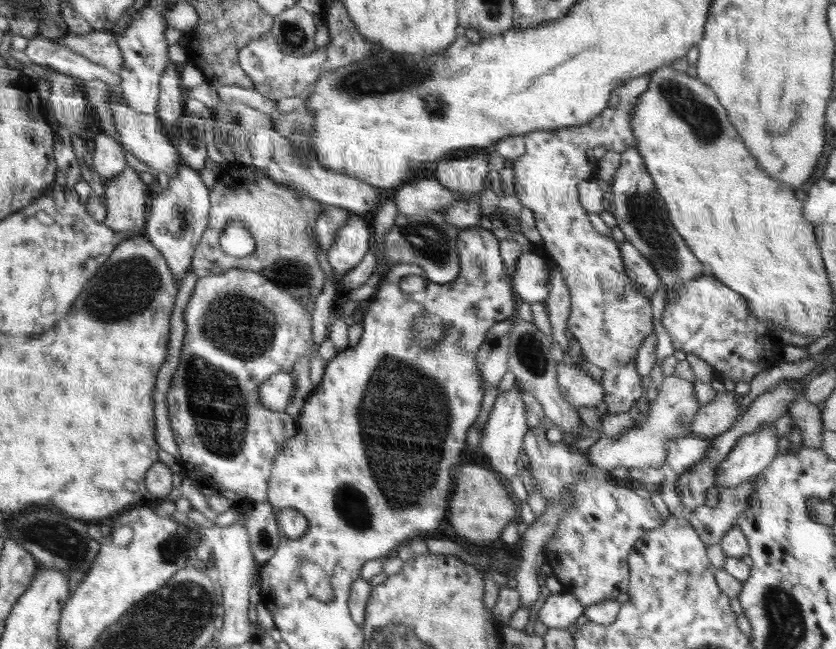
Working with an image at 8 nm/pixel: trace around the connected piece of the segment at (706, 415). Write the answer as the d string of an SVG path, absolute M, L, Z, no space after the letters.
M735 392L715 395L698 409L694 423L690 426L690 435L708 440L730 430L743 415L743 410L738 406L738 398Z

